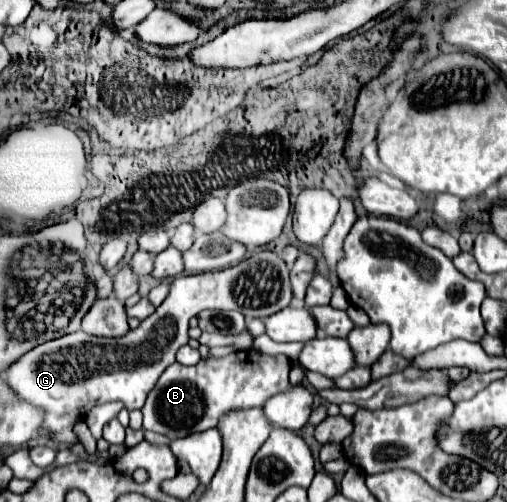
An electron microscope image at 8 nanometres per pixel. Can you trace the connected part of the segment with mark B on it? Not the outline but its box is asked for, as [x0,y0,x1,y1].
[141,350,291,442]

